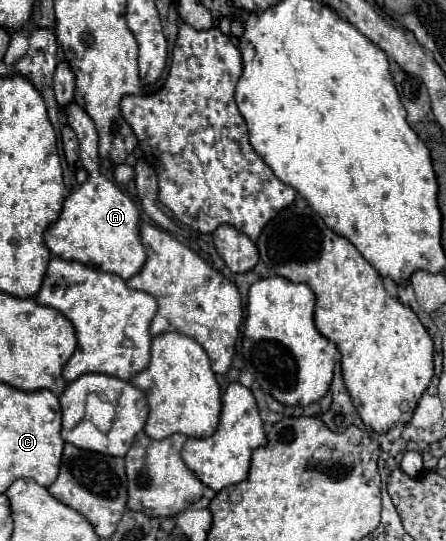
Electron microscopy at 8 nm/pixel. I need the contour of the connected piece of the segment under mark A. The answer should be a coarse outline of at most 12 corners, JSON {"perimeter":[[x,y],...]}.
{"perimeter":[[67,107],[89,177],[49,251],[127,281],[147,261],[139,209],[99,171],[97,131]]}

